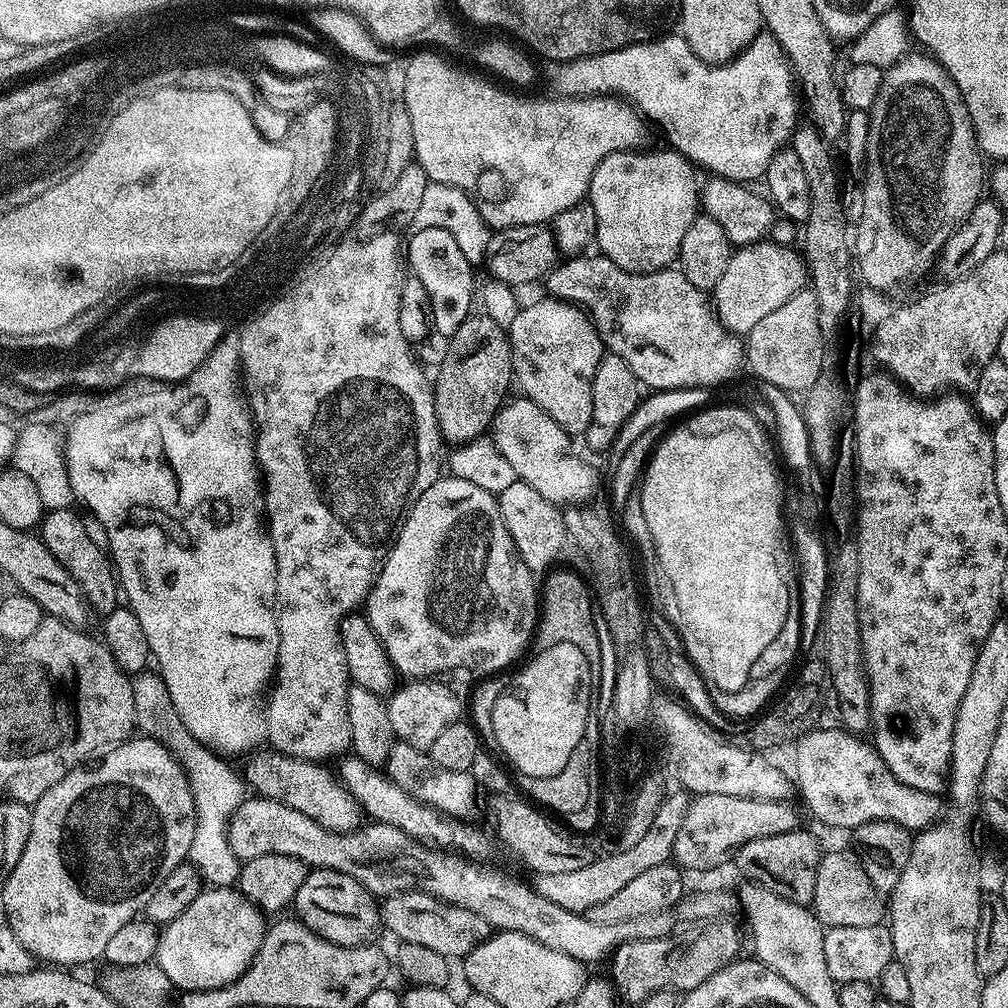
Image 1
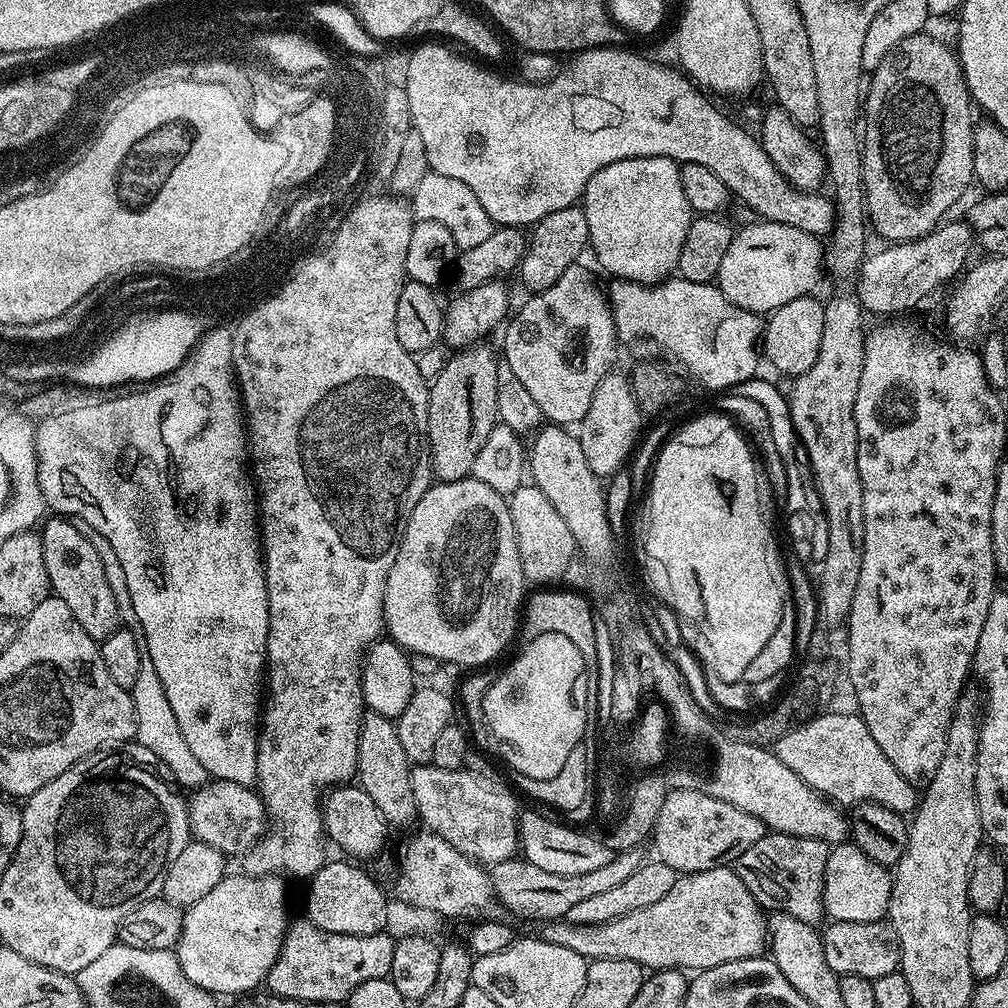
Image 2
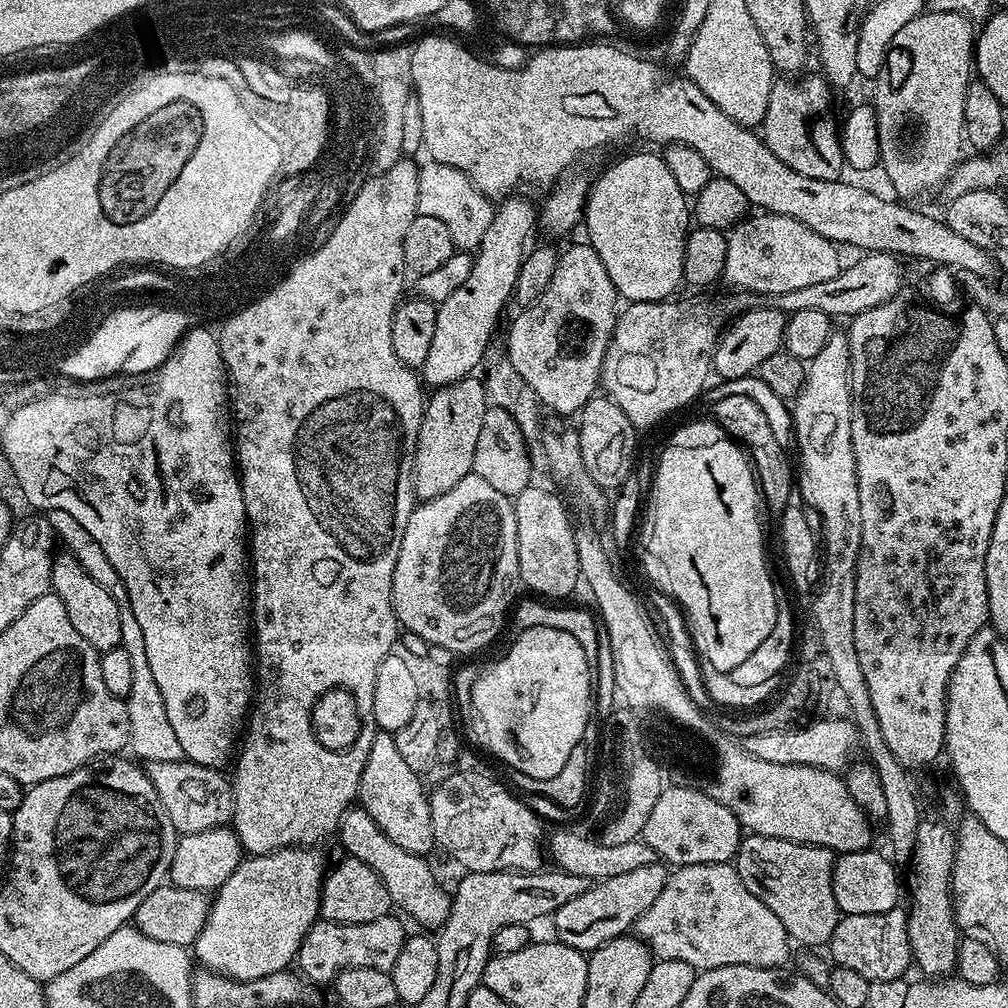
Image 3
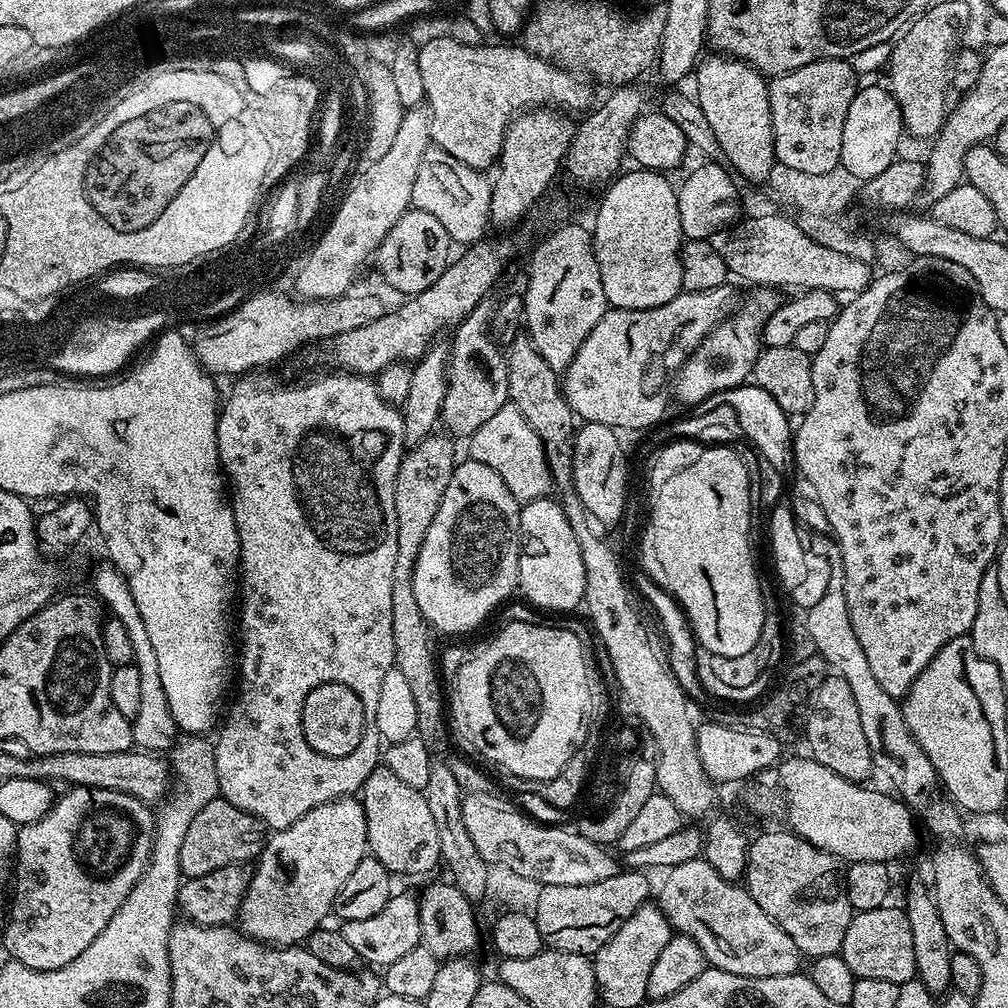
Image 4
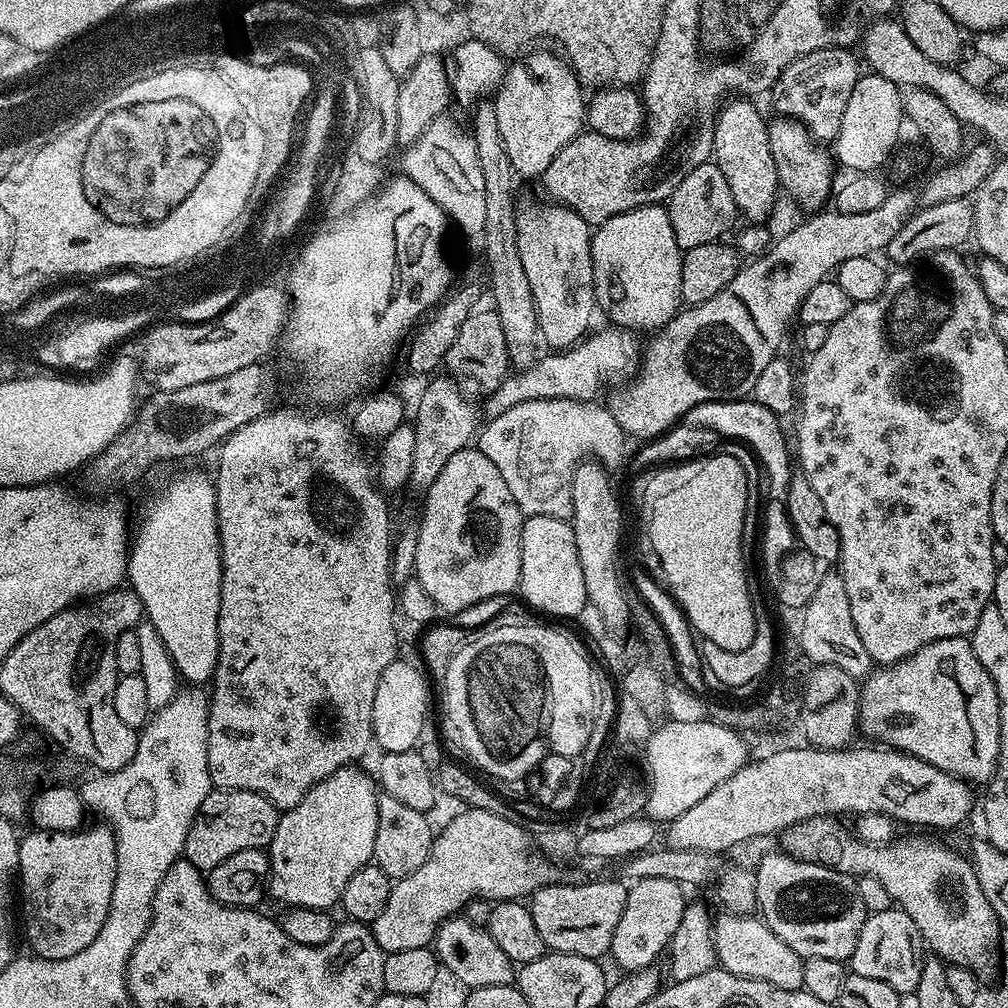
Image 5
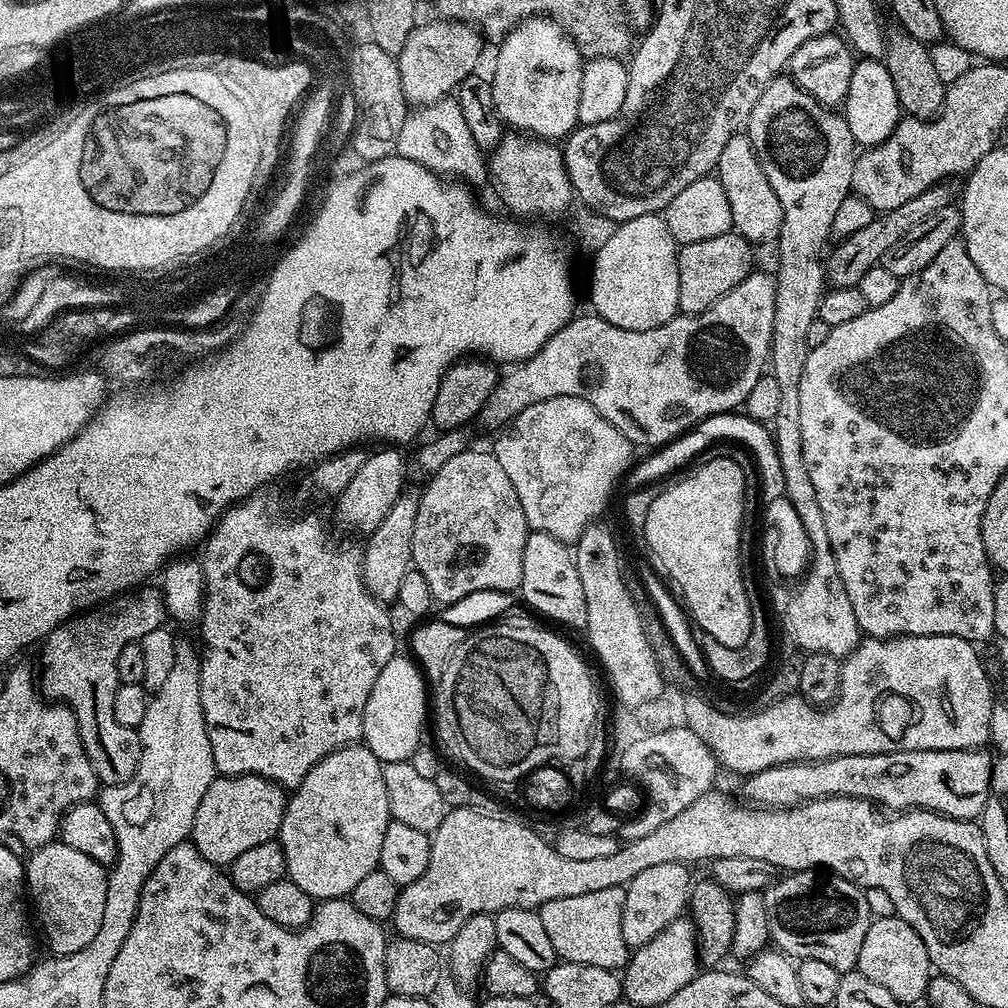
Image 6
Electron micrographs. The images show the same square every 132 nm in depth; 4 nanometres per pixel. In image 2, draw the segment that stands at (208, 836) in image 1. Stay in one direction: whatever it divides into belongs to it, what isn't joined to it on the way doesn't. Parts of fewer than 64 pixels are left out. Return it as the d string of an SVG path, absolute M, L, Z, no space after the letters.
M148 655L142 658L142 670L130 691L136 715L135 743L146 746L146 750L154 753L157 761L161 765L164 763L176 775L175 783L181 789L195 790L208 784L210 780L208 772L190 751L186 738L182 738L182 730L178 730L178 718L174 718L174 709L170 707L166 690L162 687L162 678L158 678L158 670L154 670L154 662L150 662Z

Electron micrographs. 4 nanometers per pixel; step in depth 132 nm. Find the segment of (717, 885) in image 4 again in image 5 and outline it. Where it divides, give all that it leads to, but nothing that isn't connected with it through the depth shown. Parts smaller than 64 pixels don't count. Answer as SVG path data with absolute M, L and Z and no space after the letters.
M720 914L715 917L712 926L712 937L716 947L716 959L719 967L735 976L745 976L751 980L770 982L770 986L778 986L782 990L801 990L804 960L763 919L751 916L734 916Z

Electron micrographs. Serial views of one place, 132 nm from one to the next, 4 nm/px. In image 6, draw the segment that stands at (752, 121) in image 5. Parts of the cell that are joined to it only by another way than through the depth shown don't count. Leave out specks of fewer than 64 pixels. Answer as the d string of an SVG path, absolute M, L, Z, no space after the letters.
M737 134L726 142L722 150L722 158L715 166L722 189L729 199L732 227L745 236L750 242L756 240L775 241L784 225L782 206L778 202L778 194L774 194L774 186L766 178L762 166L758 162L756 152L748 141L747 135Z

